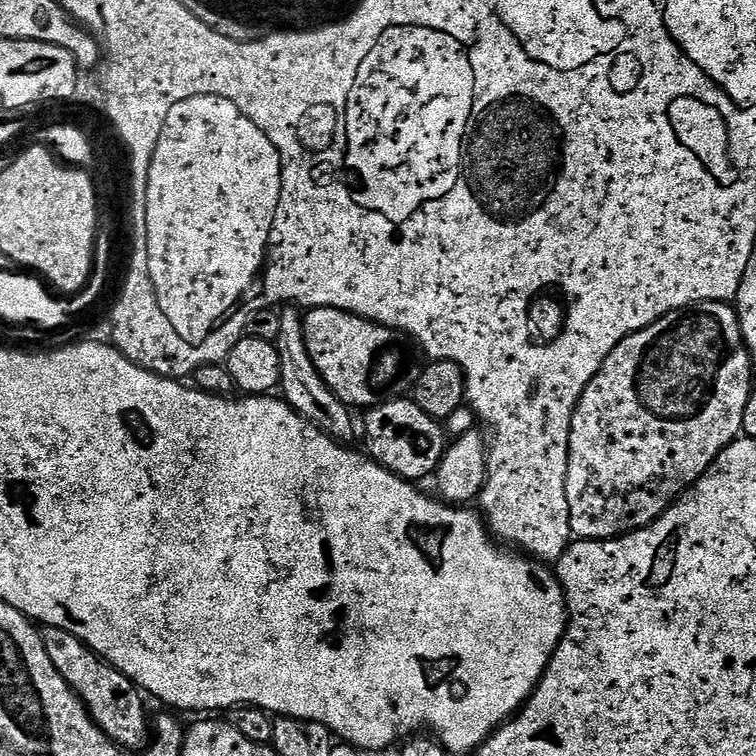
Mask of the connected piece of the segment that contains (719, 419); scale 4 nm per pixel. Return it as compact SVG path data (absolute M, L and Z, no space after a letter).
M707 300L701 304L692 304L688 308L679 308L622 338L614 350L602 362L598 374L586 386L582 398L572 415L570 424L570 446L568 447L568 473L566 474L566 498L570 502L570 526L577 540L613 540L616 536L625 536L627 532L636 532L653 524L666 509L672 507L689 488L700 481L700 476L722 454L722 450L737 439L744 431L746 402L754 391L752 384L752 364L754 357L748 353L744 335L740 329L740 317L733 305L718 300Z

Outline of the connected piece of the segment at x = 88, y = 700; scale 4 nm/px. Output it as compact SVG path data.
M45 627L42 635L46 654L50 654L50 662L54 662L54 670L58 670L62 678L66 678L96 725L121 748L147 749L150 743L150 716L148 720L148 712L144 709L145 697L136 683L126 678L126 674L118 671L113 664L103 660L74 634L61 628Z

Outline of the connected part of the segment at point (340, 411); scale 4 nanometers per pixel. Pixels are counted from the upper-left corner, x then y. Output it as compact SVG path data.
M296 306L287 307L279 309L282 330L278 330L278 338L274 341L278 350L278 362L280 363L280 383L278 388L279 391L284 391L281 392L282 398L298 415L306 418L314 427L320 428L332 439L341 442L351 441L348 439L355 432L357 435L358 432L357 421L356 424L352 421L353 409L341 402L334 394L334 390L330 390L330 386L326 386L322 374L318 374L318 370L310 358L310 350L306 350L304 317L301 309Z

